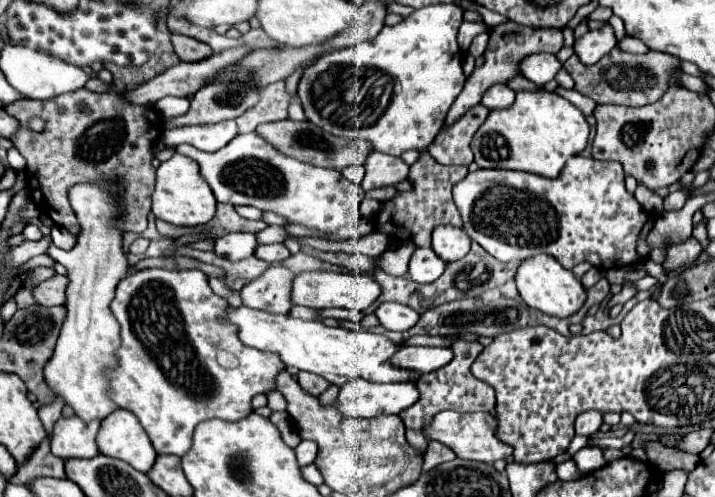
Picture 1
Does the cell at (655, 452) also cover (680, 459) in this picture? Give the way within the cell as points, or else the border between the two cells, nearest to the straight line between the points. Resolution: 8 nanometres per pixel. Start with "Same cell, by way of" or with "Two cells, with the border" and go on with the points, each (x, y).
Same cell, by way of (668, 458)

